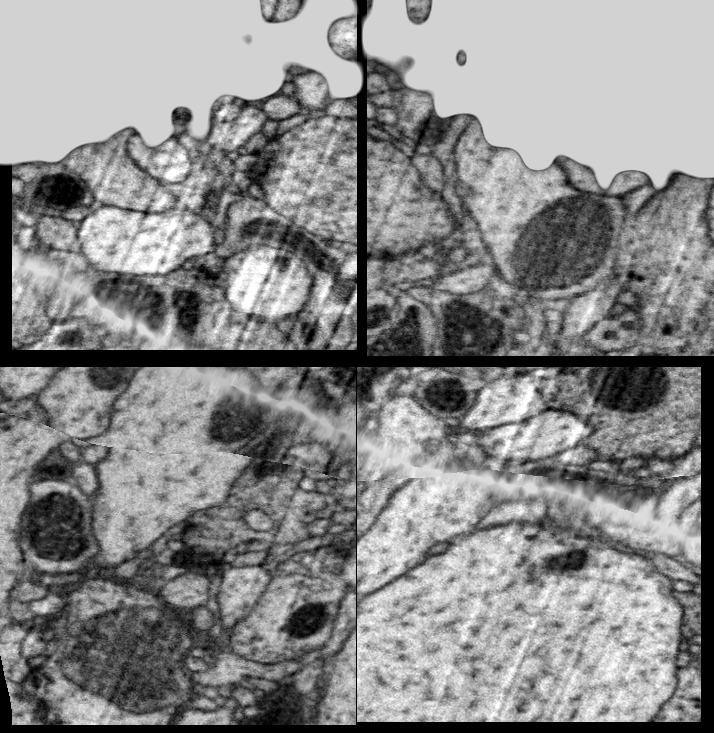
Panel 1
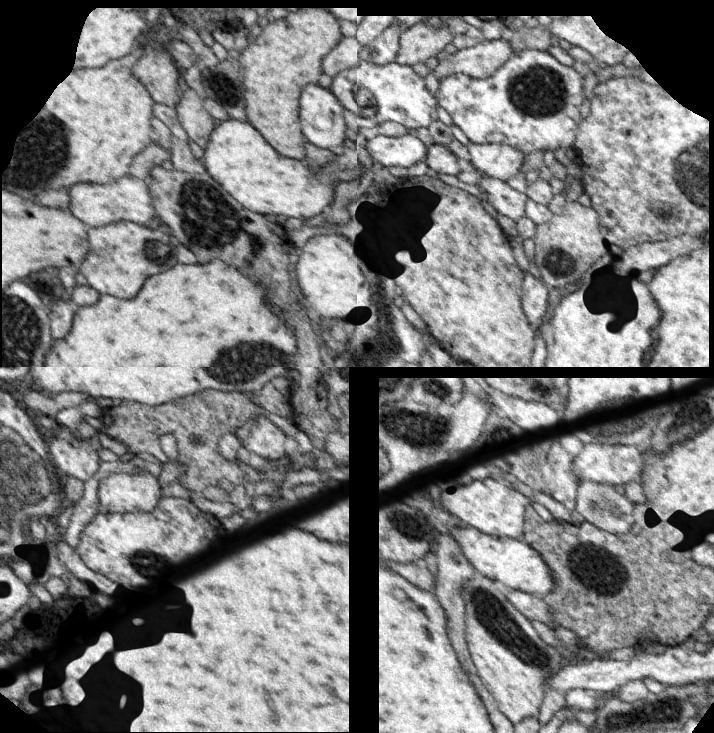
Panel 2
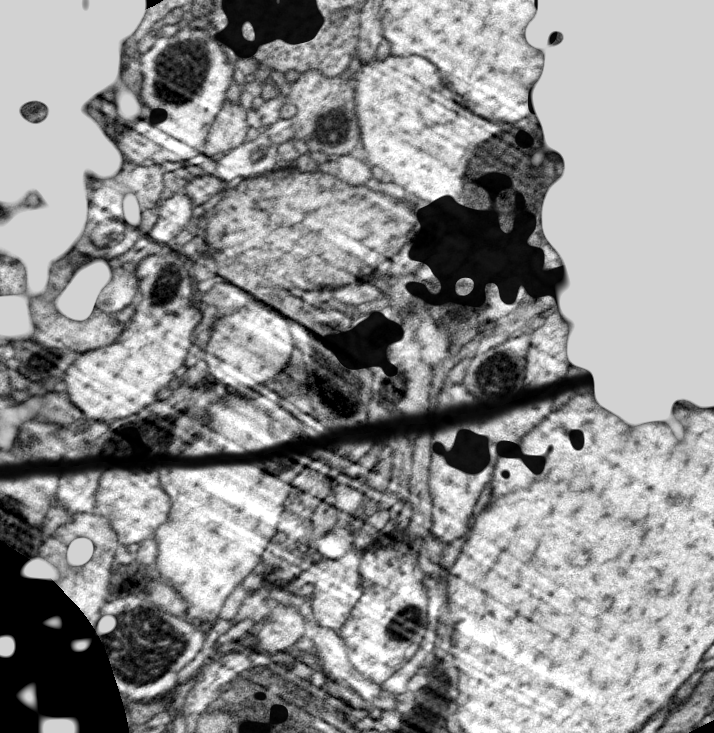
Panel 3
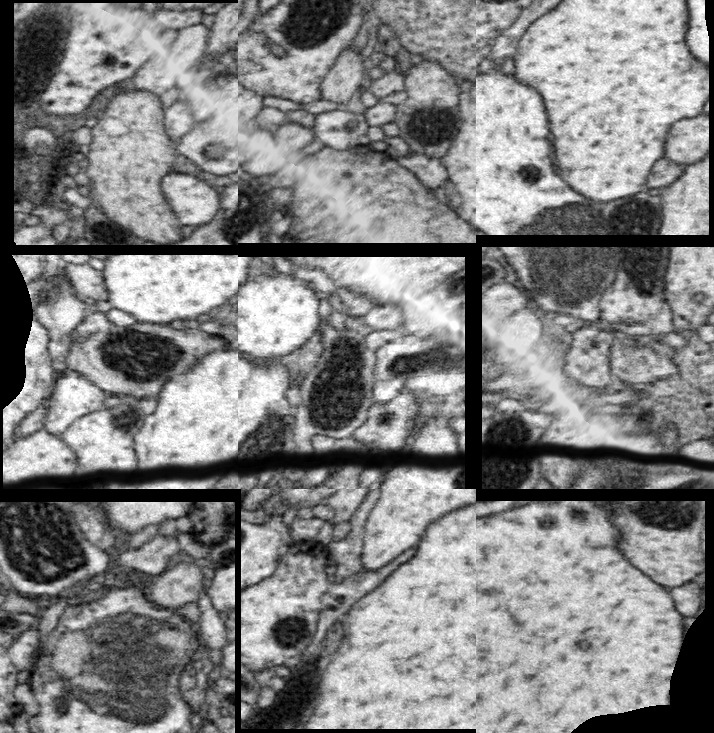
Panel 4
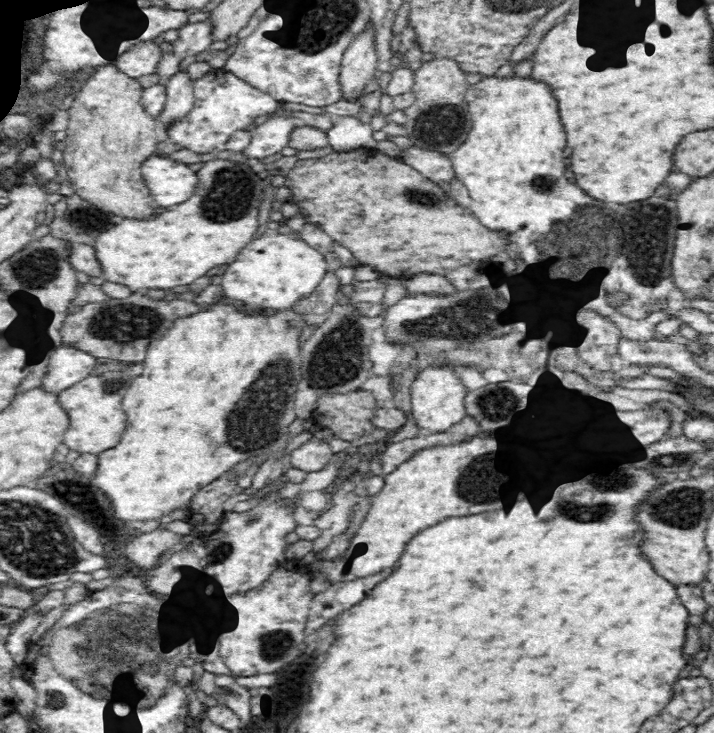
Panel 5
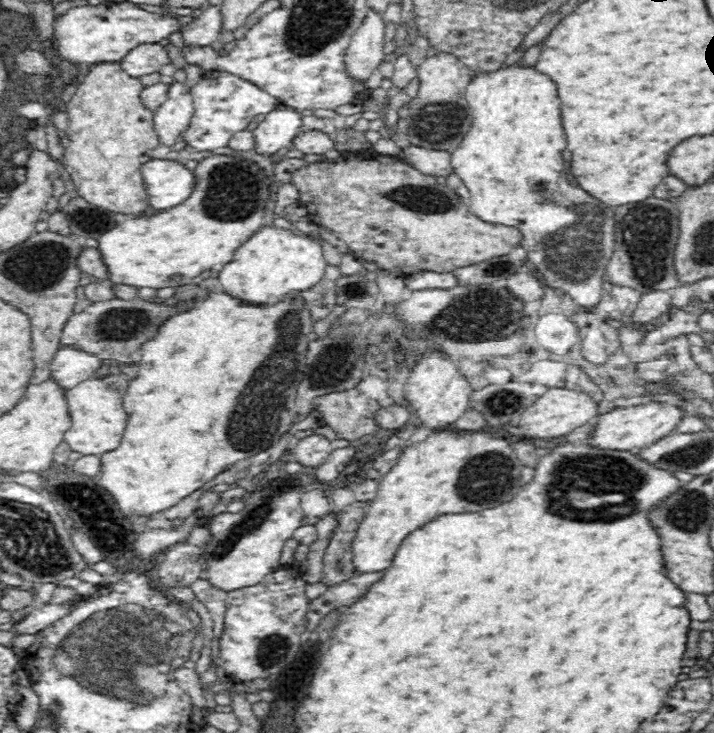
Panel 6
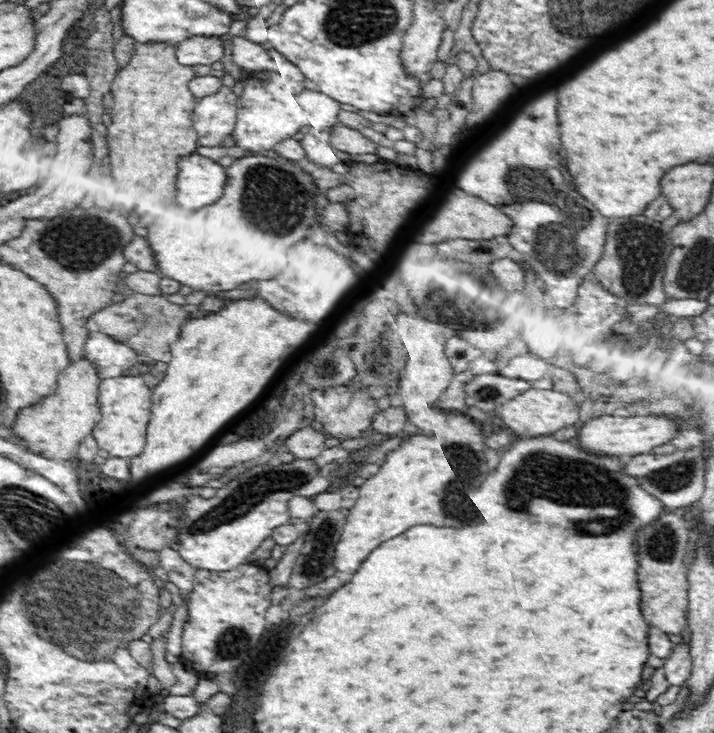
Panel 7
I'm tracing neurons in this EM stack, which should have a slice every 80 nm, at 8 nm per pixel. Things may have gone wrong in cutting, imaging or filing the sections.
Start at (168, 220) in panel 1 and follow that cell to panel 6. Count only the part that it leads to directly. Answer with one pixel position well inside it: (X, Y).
(227, 208)

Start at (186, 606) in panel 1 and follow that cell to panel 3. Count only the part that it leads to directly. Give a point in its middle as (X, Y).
(284, 627)

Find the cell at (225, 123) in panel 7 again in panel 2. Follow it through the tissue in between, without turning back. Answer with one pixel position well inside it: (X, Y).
(383, 51)

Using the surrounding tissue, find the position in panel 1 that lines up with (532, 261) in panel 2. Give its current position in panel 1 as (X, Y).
(408, 140)

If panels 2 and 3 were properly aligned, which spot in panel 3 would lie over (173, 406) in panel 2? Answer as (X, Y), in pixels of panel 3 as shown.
(288, 520)

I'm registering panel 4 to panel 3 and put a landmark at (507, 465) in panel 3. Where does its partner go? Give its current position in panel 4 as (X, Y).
(451, 531)

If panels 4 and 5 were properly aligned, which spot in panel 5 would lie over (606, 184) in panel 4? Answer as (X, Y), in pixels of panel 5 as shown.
(620, 189)

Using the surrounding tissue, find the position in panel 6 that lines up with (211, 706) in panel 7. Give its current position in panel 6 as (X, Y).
(256, 719)

